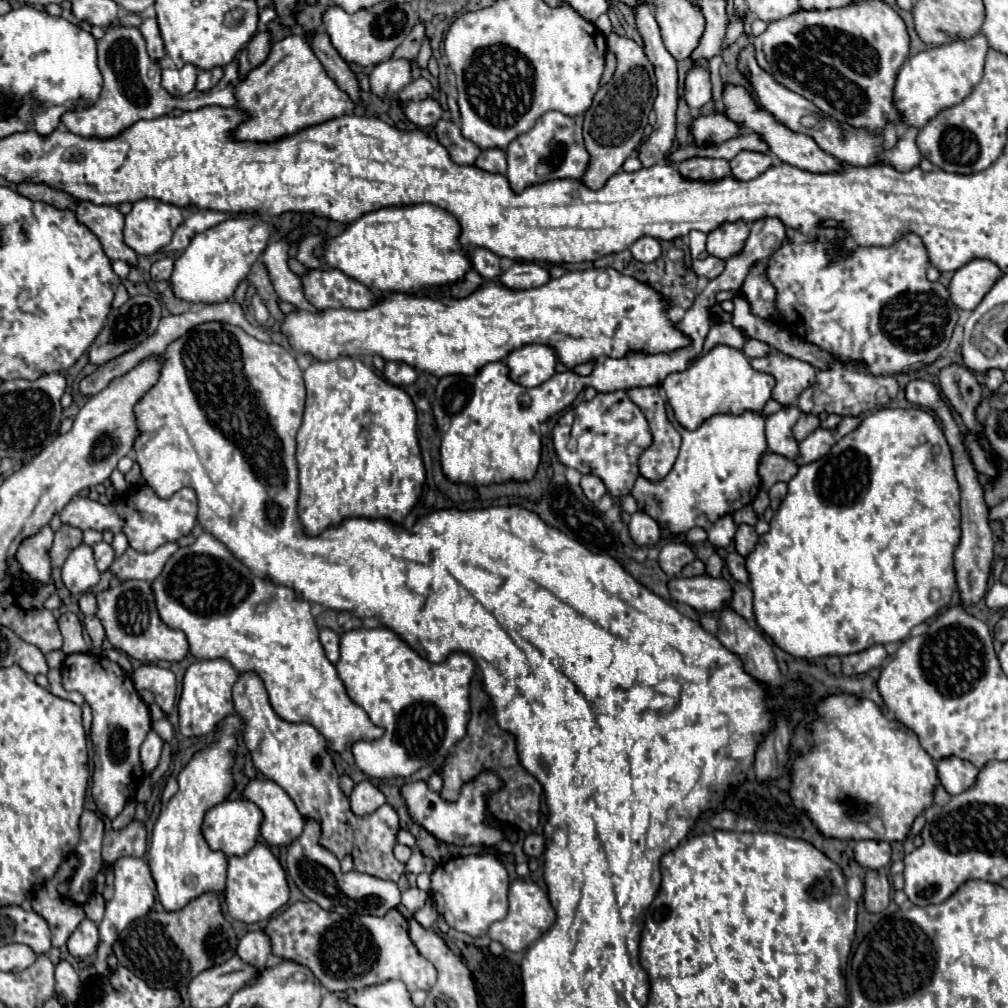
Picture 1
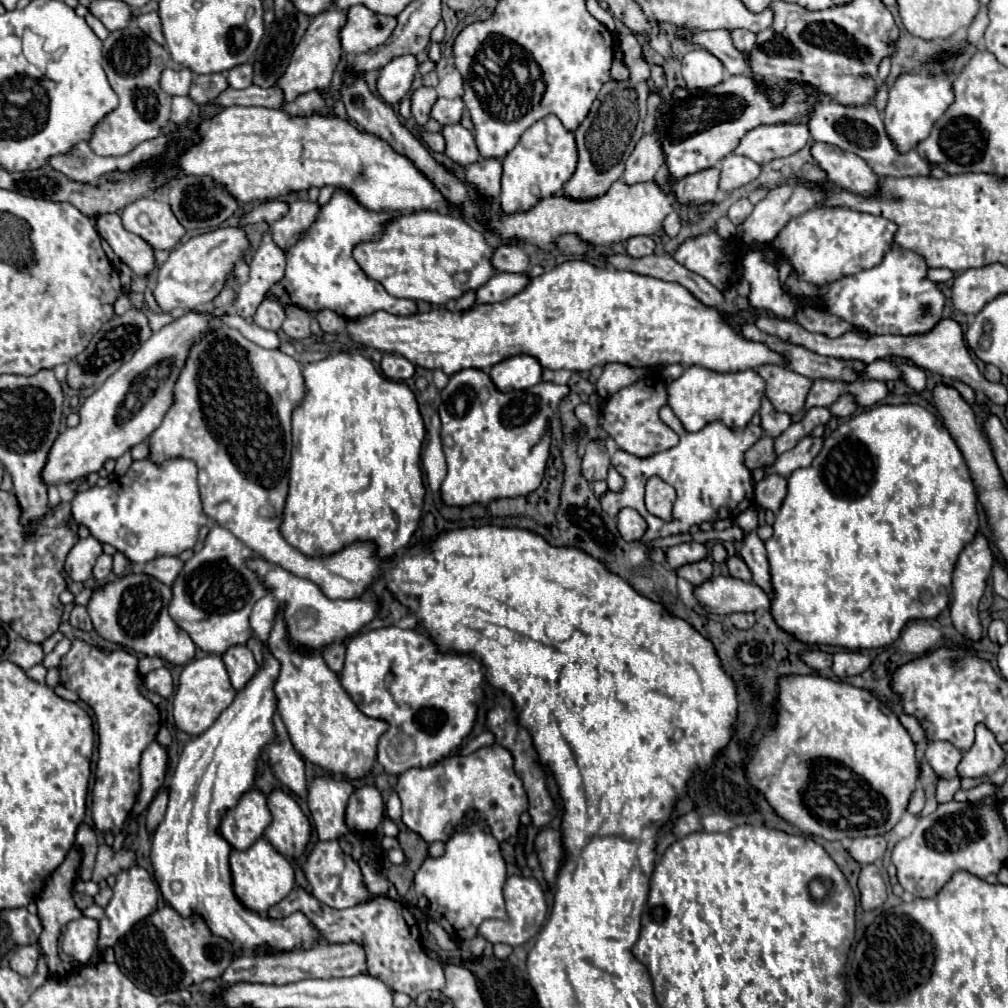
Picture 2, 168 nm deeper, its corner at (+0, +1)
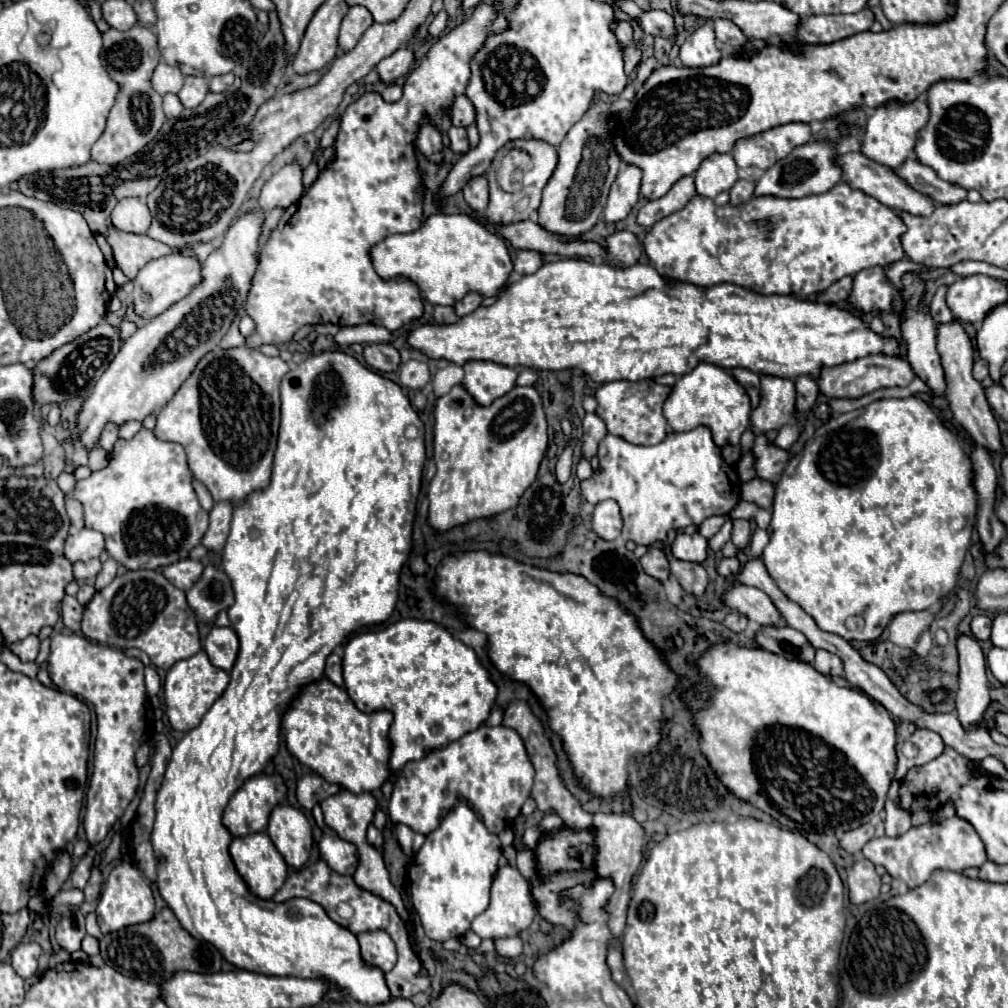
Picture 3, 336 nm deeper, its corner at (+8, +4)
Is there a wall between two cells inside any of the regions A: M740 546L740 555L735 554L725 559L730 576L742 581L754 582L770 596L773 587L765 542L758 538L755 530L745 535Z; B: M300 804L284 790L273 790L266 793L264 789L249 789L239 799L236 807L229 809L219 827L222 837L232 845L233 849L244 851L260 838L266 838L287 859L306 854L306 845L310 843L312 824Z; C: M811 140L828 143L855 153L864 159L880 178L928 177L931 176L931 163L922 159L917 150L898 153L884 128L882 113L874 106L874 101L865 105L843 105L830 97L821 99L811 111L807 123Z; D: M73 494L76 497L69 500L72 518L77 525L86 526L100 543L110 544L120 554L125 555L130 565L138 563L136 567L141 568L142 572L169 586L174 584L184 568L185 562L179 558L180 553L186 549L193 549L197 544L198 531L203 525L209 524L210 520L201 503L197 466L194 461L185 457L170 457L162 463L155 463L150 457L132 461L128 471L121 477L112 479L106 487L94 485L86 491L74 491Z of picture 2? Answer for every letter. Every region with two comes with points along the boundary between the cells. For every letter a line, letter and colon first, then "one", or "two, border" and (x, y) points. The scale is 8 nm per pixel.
A: two, border (740, 555), (749, 568), (752, 581)
B: two, border (268, 793), (266, 804), (271, 820), (263, 831), (263, 837)
C: one
D: two, border (178, 557), (163, 555), (146, 562), (140, 567)

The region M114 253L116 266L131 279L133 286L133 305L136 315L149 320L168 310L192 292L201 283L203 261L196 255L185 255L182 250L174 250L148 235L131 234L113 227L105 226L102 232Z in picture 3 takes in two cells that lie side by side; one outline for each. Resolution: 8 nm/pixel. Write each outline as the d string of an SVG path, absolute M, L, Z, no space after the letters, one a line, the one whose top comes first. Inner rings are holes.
M112 223L105 226L102 234L113 250L116 266L129 279L134 279L148 262L166 256L174 250L148 235L120 231L113 227Z
M173 250L166 256L156 258L146 266L143 266L138 275L131 279L133 286L133 305L136 315L144 320L149 320L168 310L192 292L201 283L201 268L203 261L197 259L196 255L185 255L182 250Z

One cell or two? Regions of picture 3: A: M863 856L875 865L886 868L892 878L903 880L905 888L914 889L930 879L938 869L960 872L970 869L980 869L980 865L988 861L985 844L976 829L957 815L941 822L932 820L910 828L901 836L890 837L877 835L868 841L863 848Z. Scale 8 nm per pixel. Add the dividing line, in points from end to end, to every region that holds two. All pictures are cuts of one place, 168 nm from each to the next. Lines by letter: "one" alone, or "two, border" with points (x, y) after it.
A: one

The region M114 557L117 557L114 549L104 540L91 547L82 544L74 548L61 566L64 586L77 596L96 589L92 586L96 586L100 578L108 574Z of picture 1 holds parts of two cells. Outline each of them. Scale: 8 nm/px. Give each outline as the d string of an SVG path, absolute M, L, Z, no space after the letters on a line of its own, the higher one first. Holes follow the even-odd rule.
M104 540L93 544L91 548L96 561L96 567L98 567L98 570L102 575L108 574L109 566L112 564L114 557L117 557L114 549L112 549L112 546Z
M82 544L70 552L61 566L62 582L72 595L81 596L82 593L96 589L95 587L102 573L96 567L93 550L87 544Z

